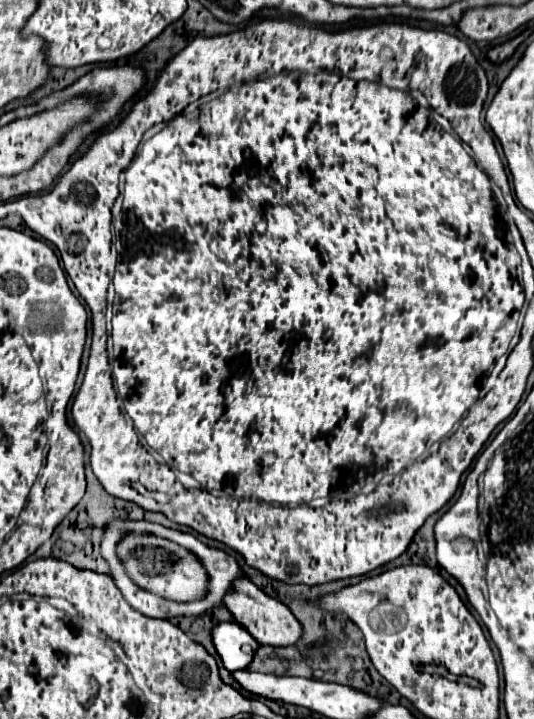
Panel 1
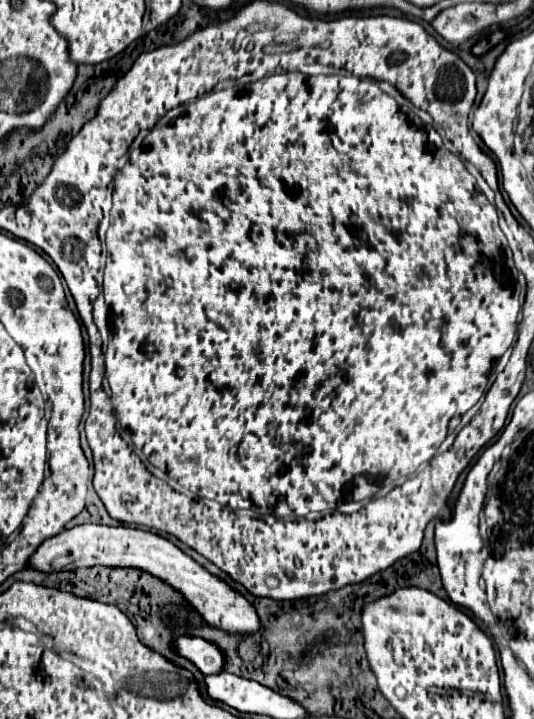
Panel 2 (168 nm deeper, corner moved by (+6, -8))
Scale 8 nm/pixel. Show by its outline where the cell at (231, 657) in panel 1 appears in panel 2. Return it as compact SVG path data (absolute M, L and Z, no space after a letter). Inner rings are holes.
M182 636L174 642L174 646L176 646L178 654L192 660L206 676L218 674L224 670L226 656L216 642L204 640L200 636Z

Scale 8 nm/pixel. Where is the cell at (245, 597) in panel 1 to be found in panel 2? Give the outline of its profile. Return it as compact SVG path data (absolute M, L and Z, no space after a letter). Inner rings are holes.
M82 524L74 526L70 530L62 530L58 536L52 536L40 544L36 554L30 558L30 566L50 572L50 570L74 570L82 566L94 566L94 564L104 564L104 566L132 566L138 570L144 570L178 592L184 594L184 598L202 614L202 618L232 636L252 636L262 630L260 618L256 608L234 588L230 588L224 580L218 576L210 574L202 566L198 566L190 556L186 556L180 548L176 548L170 540L130 528L130 526L104 526L104 524Z

